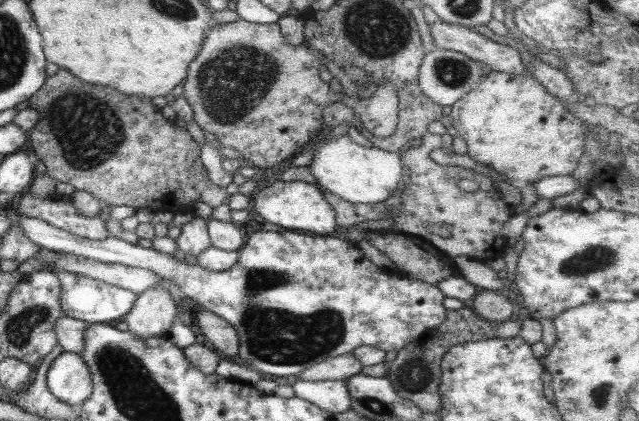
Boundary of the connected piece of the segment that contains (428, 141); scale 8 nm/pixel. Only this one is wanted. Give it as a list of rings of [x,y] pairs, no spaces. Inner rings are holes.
[[[427,132],[421,138],[423,139],[423,143],[420,146],[411,148],[400,156],[403,163],[408,163],[411,166],[410,174],[412,182],[410,188],[405,188],[405,190],[401,192],[401,195],[403,196],[400,206],[402,208],[399,210],[399,214],[393,217],[395,226],[393,226],[391,232],[405,233],[422,238],[451,259],[462,256],[484,263],[499,257],[503,258],[509,243],[507,239],[504,238],[501,231],[503,231],[504,223],[507,223],[514,214],[513,206],[503,202],[498,195],[498,191],[493,187],[491,177],[477,174],[473,170],[461,166],[444,166],[433,162],[429,157],[429,152],[433,151],[433,149],[441,148],[448,153],[453,152],[452,137],[450,135],[431,134],[430,132]],[[461,179],[475,180],[481,184],[481,186],[475,192],[466,192],[457,186],[457,183],[459,183]],[[429,226],[441,226],[441,228],[447,230],[449,235],[447,237],[437,237],[436,235],[433,235],[433,233],[429,233],[429,229],[427,229]]]

